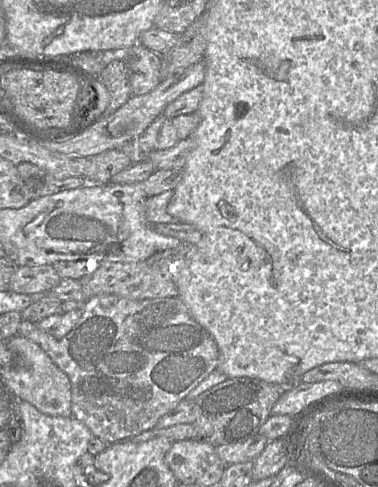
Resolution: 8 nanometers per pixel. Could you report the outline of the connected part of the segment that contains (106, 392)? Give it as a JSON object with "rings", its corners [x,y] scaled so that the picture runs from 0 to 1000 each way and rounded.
{"rings":[[[270,602],[230,612],[225,620],[217,622],[214,630],[220,637],[217,649],[198,663],[188,680],[159,696],[111,680],[98,671],[95,663],[71,657],[58,657],[53,663],[48,686],[101,706],[151,754],[177,770],[188,791],[190,856],[225,871],[251,897],[259,897],[283,912],[336,903],[381,885],[399,883],[431,852],[455,844],[508,799],[574,758],[579,721],[569,698],[556,684],[505,649],[497,632],[474,610],[349,616],[307,604]]]}

